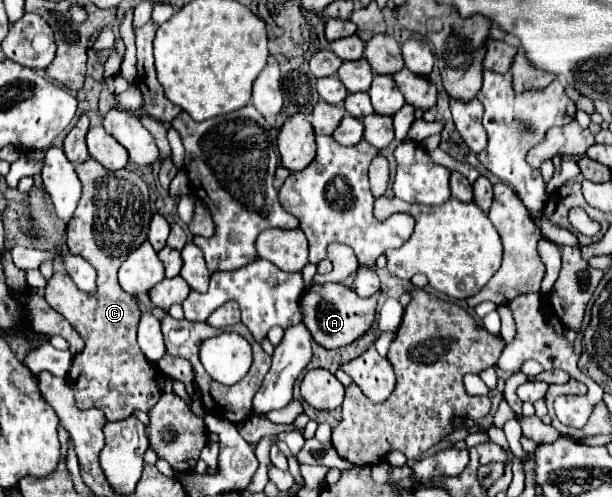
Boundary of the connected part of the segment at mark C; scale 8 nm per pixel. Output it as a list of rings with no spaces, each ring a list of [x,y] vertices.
[[[92,158],[76,164],[76,174],[84,192],[74,214],[74,224],[66,230],[68,248],[70,254],[80,254],[96,268],[98,294],[86,296],[66,272],[57,272],[48,281],[44,298],[86,342],[84,352],[74,356],[74,364],[66,376],[66,382],[74,392],[76,408],[98,408],[104,412],[106,420],[114,422],[124,420],[136,410],[150,412],[160,398],[160,388],[154,382],[158,370],[146,360],[136,342],[136,328],[142,312],[138,302],[130,294],[122,292],[116,276],[122,260],[126,260],[126,256],[148,236],[148,224],[152,218],[148,184],[134,170],[122,168],[110,172]]]

